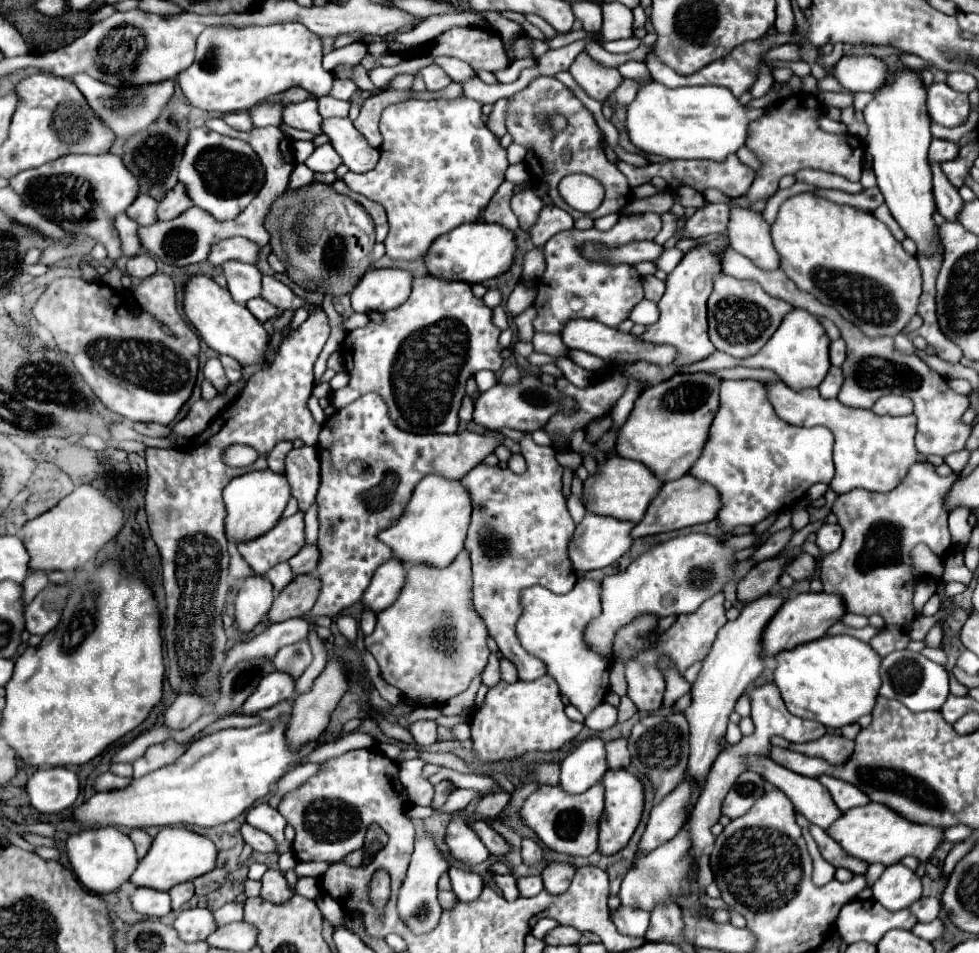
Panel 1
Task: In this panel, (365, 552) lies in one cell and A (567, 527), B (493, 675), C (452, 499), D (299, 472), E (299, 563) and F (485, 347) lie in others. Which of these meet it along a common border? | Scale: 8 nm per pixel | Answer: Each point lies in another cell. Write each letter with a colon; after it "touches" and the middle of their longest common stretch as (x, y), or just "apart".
A: touches (471, 469)
B: apart
C: touches (407, 504)
D: touches (319, 472)
E: touches (320, 556)
F: touches (410, 431)

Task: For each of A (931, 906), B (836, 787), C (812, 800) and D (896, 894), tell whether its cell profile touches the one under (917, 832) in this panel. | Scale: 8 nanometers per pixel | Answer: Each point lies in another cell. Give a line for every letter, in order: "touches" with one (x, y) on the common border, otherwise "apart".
A: apart
B: touches (857, 806)
C: touches (834, 821)
D: touches (893, 864)

